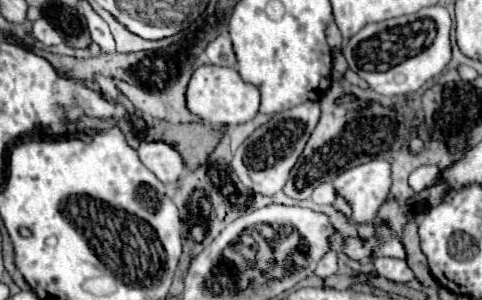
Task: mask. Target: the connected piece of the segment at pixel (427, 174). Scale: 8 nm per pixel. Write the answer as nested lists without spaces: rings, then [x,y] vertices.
[[[423,165],[423,167],[417,167],[411,177],[409,177],[409,185],[419,193],[427,187],[433,187],[435,183],[443,183],[443,169],[437,167],[437,165]]]

